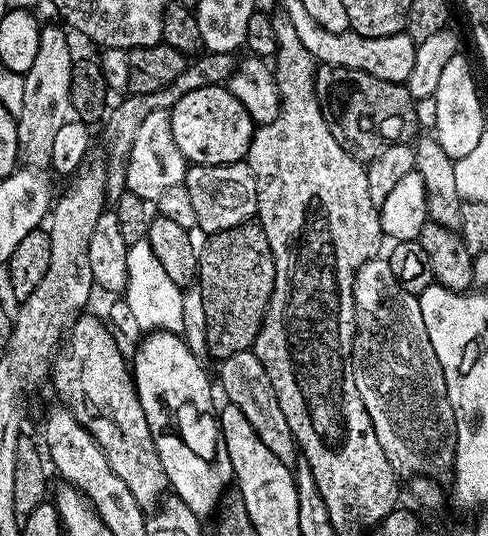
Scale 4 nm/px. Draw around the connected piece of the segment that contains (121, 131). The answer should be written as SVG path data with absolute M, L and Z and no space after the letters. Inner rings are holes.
M205 52L204 54L198 55L194 60L197 61L195 61L194 64L192 61L192 63L185 67L183 74L179 74L179 78L175 78L175 82L171 82L151 94L139 94L138 92L134 92L126 95L124 98L118 99L121 101L118 102L117 109L115 109L115 104L115 107L107 116L107 125L109 124L109 144L115 155L121 156L120 158L129 157L131 154L131 146L135 142L135 134L139 130L139 122L143 122L143 118L147 118L147 114L151 114L151 110L170 109L175 102L179 102L179 98L183 98L183 94L191 94L191 90L199 90L208 84L224 85L229 77L233 75L235 67L234 53Z

